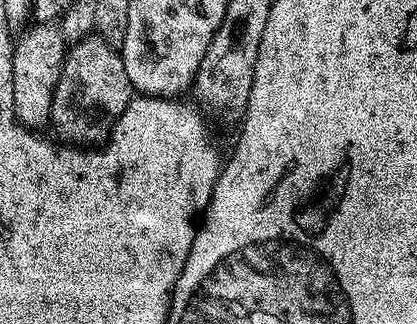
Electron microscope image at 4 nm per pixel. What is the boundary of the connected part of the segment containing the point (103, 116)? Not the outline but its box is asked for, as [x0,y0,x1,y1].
[49,33,134,148]

